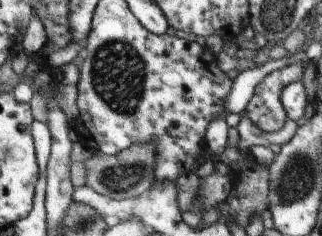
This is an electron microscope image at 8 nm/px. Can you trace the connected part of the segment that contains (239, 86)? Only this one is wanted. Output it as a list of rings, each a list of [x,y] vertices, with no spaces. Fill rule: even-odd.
[[[290,54],[281,59],[270,58],[256,68],[234,73],[235,83],[233,83],[233,89],[231,89],[231,93],[225,101],[225,113],[239,113],[242,115],[259,83],[272,71],[284,68],[289,57],[291,57]]]

